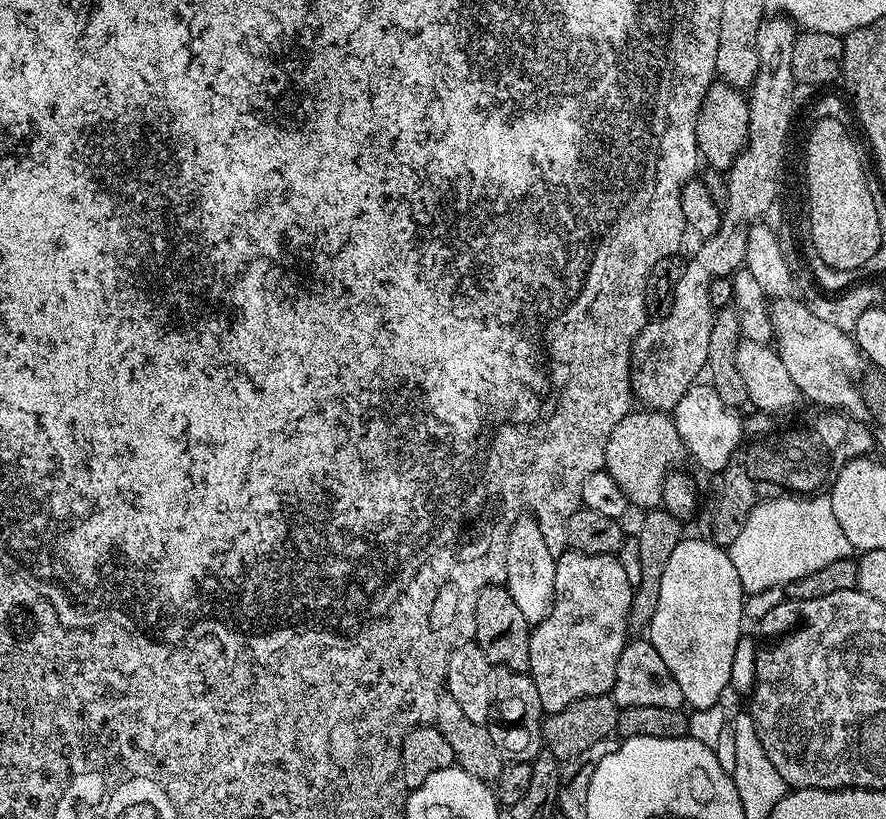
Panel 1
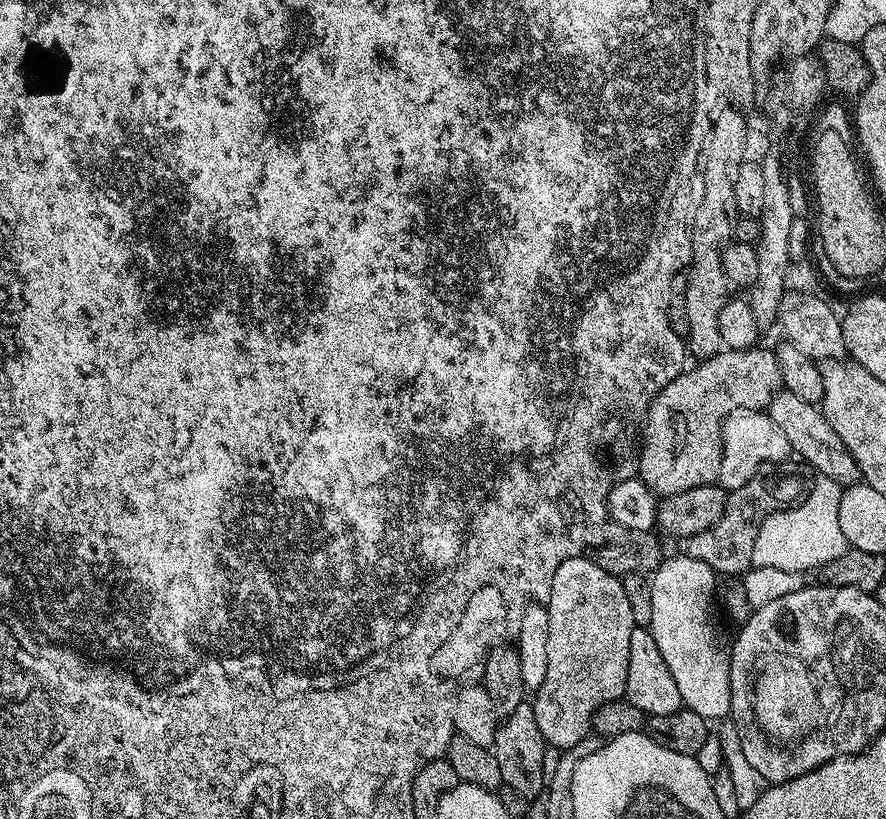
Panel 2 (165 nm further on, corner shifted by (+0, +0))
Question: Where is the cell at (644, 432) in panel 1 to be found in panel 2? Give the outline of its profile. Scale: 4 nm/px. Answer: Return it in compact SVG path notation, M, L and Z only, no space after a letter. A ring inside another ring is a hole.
M753 346L747 351L721 350L717 352L715 356L711 356L710 359L699 361L699 363L695 365L697 368L689 367L687 370L681 372L678 378L674 378L674 382L670 382L654 397L654 399L652 399L652 405L648 407L646 423L642 428L642 447L638 452L638 476L651 492L656 493L657 497L663 498L666 496L673 496L674 494L682 494L682 490L694 490L694 486L717 483L720 478L722 430L724 429L724 420L726 417L728 417L731 412L759 412L767 409L768 405L772 402L773 395L781 391L780 366L776 361L775 351L768 349L767 352L766 349L760 347L761 346Z

